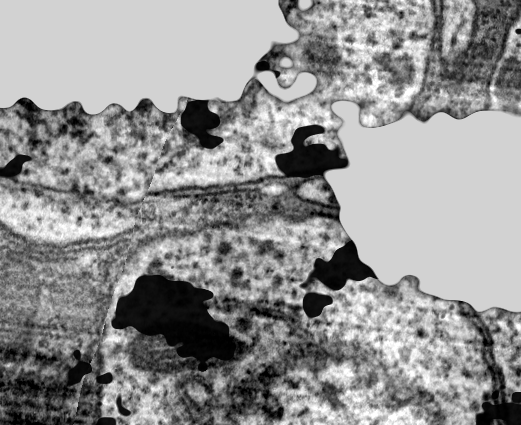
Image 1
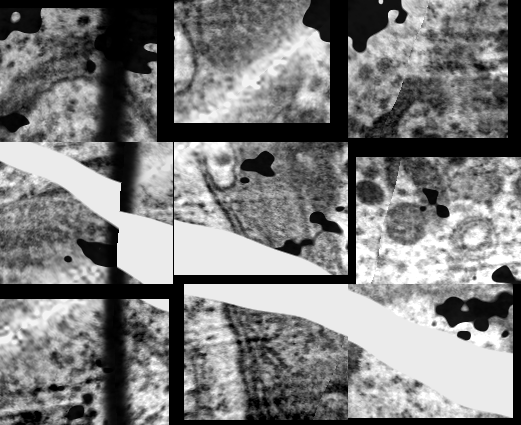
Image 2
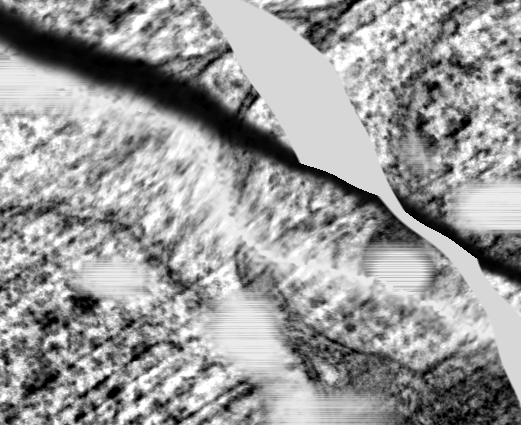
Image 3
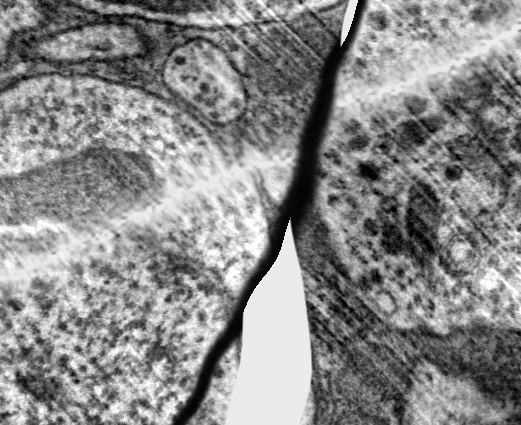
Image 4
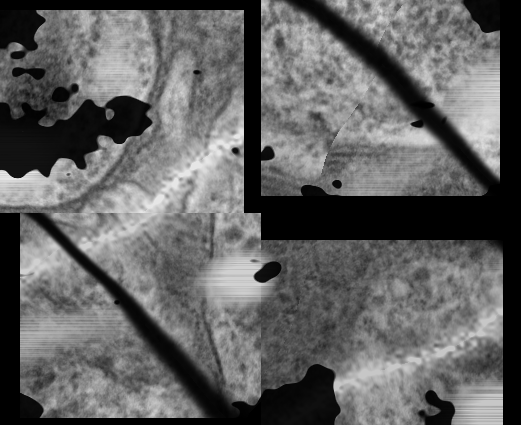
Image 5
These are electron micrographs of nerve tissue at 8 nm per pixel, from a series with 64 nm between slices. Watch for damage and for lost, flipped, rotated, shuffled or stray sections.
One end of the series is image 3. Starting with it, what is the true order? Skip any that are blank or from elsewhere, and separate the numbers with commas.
3, 1, 5, 4, 2

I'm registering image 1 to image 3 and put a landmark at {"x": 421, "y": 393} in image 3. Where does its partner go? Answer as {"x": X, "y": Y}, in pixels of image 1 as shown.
{"x": 53, "y": 361}

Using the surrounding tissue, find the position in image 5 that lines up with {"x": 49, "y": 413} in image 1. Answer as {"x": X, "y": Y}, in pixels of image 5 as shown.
{"x": 298, "y": 368}

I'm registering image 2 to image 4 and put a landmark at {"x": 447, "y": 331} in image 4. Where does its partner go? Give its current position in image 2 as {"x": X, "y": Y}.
{"x": 433, "y": 286}

